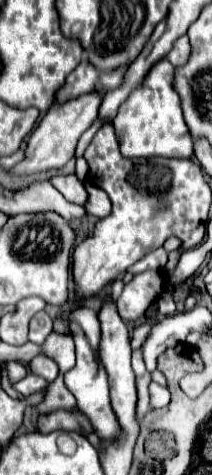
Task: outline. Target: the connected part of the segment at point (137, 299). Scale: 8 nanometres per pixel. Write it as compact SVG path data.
M144 271L134 275L134 279L124 285L118 299L118 313L124 321L138 321L144 317L148 305L160 295L164 279L156 271Z

